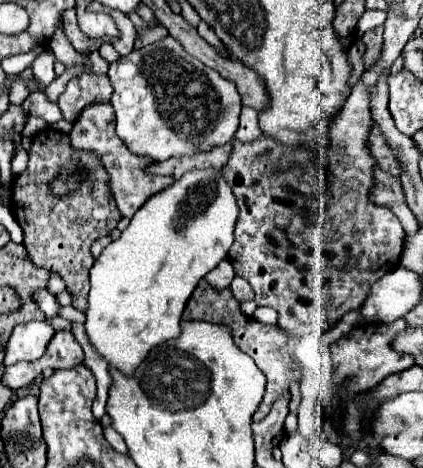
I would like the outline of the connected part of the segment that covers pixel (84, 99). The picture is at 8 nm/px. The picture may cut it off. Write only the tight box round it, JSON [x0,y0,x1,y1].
[58,74,114,122]

